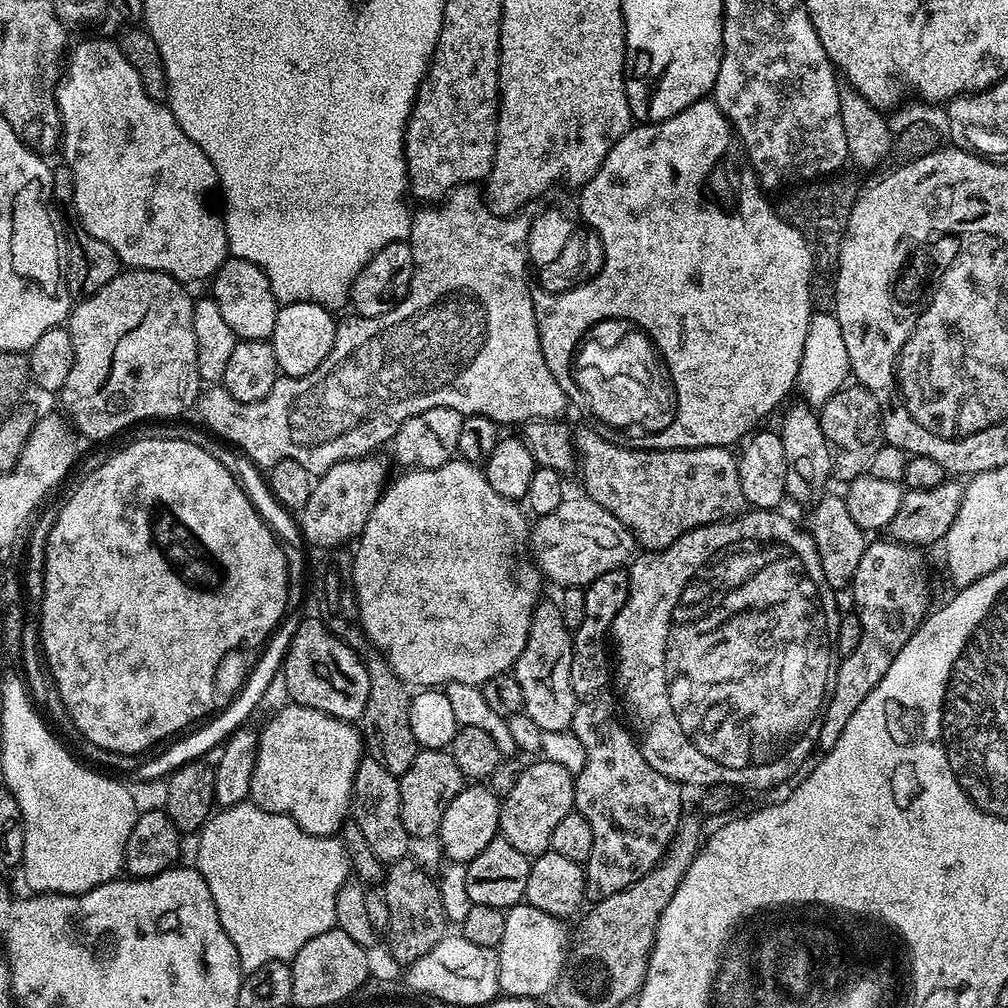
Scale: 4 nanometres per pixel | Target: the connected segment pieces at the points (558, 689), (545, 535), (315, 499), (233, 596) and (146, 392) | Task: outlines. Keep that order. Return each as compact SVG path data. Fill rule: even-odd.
M537 603L528 628L528 641L514 665L514 675L521 687L525 714L534 718L541 732L566 732L571 729L576 699L570 682L572 632L562 618L559 603Z
M565 498L552 513L539 517L530 528L530 556L545 581L553 580L561 589L584 588L606 570L624 568L633 559L632 531L610 510L587 498Z
M369 454L358 460L343 460L326 470L313 483L310 502L299 509L298 525L303 539L323 550L336 550L347 540L355 541L363 532L372 508L382 495L385 487L384 468Z
M136 438L131 442L121 452L114 453L105 464L98 465L73 490L72 497L65 504L59 505L60 513L54 522L54 530L50 530L46 550L44 598L38 604L38 644L42 649L46 671L72 720L73 729L77 733L80 731L96 750L144 754L147 748L154 747L159 740L167 741L191 729L213 711L211 708L212 695L216 692L216 671L219 670L224 655L243 644L263 645L271 637L286 615L286 589L284 560L280 560L280 552L276 552L276 544L268 540L268 532L264 532L260 520L252 516L252 503L241 481L234 475L231 467L228 469L223 464L221 457L212 457L201 447L180 440L140 441Z
M133 268L121 270L102 290L98 290L93 296L85 296L80 304L71 309L66 321L66 327L70 338L74 342L74 367L66 378L66 386L58 394L58 400L64 403L67 419L77 433L89 436L92 440L108 440L111 436L119 434L123 428L131 429L140 421L163 421L165 418L180 418L188 407L195 405L202 395L202 381L198 374L198 346L194 346L194 318L192 317L193 297L188 297L188 292L181 281L164 272L151 272L148 268Z

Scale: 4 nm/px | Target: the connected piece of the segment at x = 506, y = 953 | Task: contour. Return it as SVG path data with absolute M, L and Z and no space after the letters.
M521 902L507 909L505 933L497 949L499 984L504 994L532 998L548 993L556 986L559 966L568 958L570 941L559 917L546 914L537 907Z

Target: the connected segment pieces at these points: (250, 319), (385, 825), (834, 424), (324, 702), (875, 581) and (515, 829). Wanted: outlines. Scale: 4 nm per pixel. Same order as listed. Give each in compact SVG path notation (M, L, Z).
M232 256L211 277L211 299L218 302L218 310L222 310L222 318L230 325L230 330L240 340L268 340L274 330L278 305L274 298L274 290L270 290L270 281L266 274L254 262L246 262L242 258Z
M371 758L361 759L352 787L350 812L358 830L362 830L362 835L366 837L370 850L374 850L383 864L390 866L395 860L403 860L409 855L410 837L406 826L402 826L400 781L394 774L390 774L390 770L386 770L386 766L381 766Z
M847 385L821 403L818 412L822 432L831 451L832 473L835 479L847 482L865 475L883 441L880 407L877 399L864 385Z
M301 619L292 635L288 653L284 655L282 673L291 703L349 722L359 721L363 717L370 698L370 674L358 653L339 640L321 620Z
M883 539L873 544L871 541L865 547L862 562L858 562L858 570L850 585L852 600L856 603L854 608L861 620L862 636L854 652L836 665L832 695L824 708L818 741L824 750L832 748L838 738L842 738L842 730L846 730L846 722L850 722L854 710L858 710L858 706L866 702L866 694L882 682L886 670L890 670L890 662L894 662L898 650L906 646L916 629L924 623L929 611L928 560L920 553L923 551L911 544Z
M536 758L533 764L524 764L518 774L518 782L514 782L514 790L506 794L500 800L500 830L499 835L514 846L524 856L535 858L541 856L550 849L550 838L554 835L554 830L558 827L558 822L566 818L566 814L574 811L576 802L576 782L574 773L565 770L562 766L557 766L554 762L543 758Z

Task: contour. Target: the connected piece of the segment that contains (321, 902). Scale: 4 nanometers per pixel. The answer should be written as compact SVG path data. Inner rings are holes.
M251 802L235 804L229 808L220 808L215 814L209 816L207 822L204 823L203 828L198 833L198 839L200 841L196 844L196 861L194 861L194 867L197 872L202 874L206 886L210 886L210 898L214 898L214 910L218 910L218 918L222 922L222 930L226 930L230 942L234 942L234 950L238 950L241 973L247 974L258 970L258 966L262 966L271 960L291 962L298 954L298 950L302 950L302 946L306 946L306 942L310 942L310 938L318 938L318 934L328 932L330 929L336 927L334 902L338 898L338 890L350 876L348 854L345 852L343 843L339 839L331 836L315 836L309 832L303 832L284 813L267 812Z

